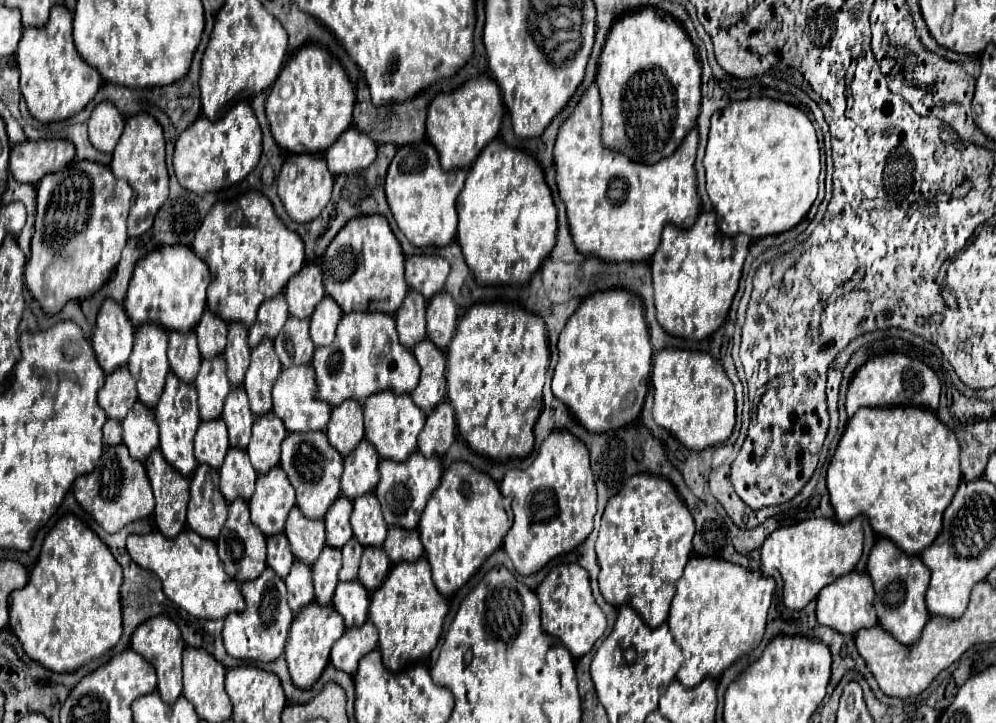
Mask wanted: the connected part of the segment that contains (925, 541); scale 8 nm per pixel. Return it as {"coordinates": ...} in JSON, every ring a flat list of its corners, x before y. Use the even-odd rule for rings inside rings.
{"coordinates":[[913,405,859,409,849,419,827,469,827,489,835,509,835,519,839,523,847,523,855,515,865,515,869,517,875,533,887,539,895,539,895,543,899,543,907,555,919,555,939,535,943,513,961,483,959,455,961,445,953,429,939,421,931,409]]}

